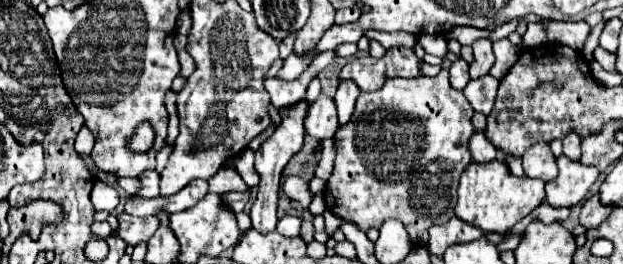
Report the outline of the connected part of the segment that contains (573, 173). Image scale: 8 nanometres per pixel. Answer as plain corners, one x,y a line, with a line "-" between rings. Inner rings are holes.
565,155
557,159
557,165
559,175
545,185
545,199
551,207
573,207
587,195
587,191
599,177
599,171
593,165
571,161

